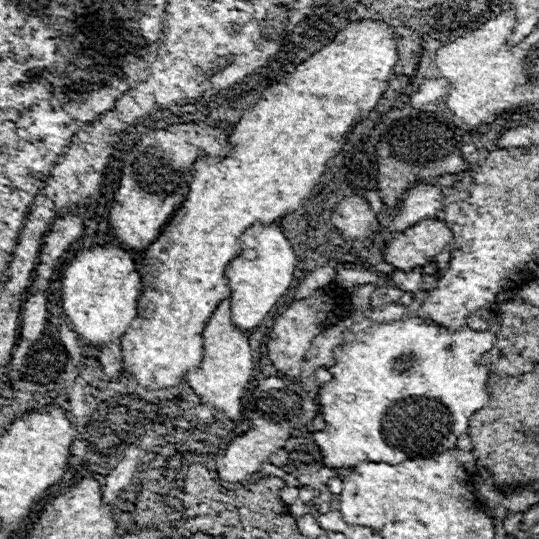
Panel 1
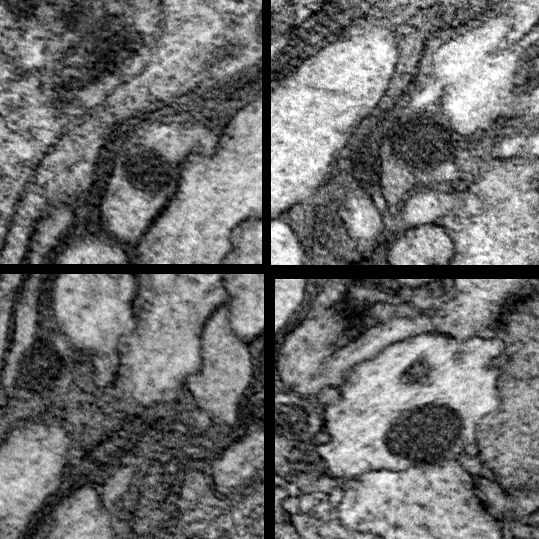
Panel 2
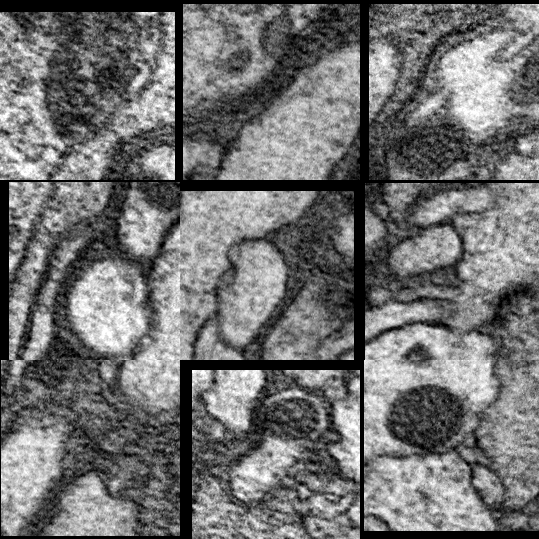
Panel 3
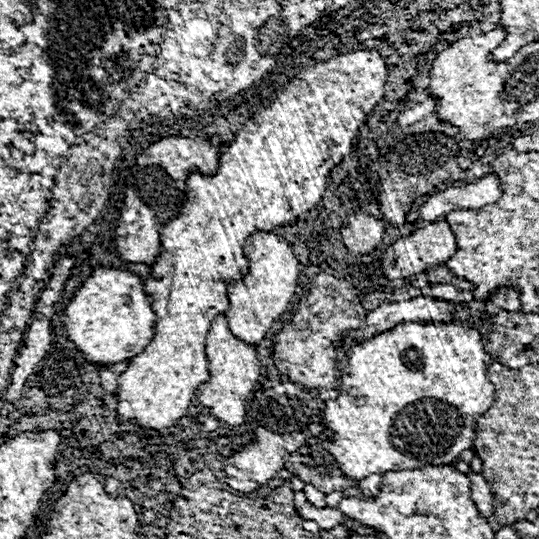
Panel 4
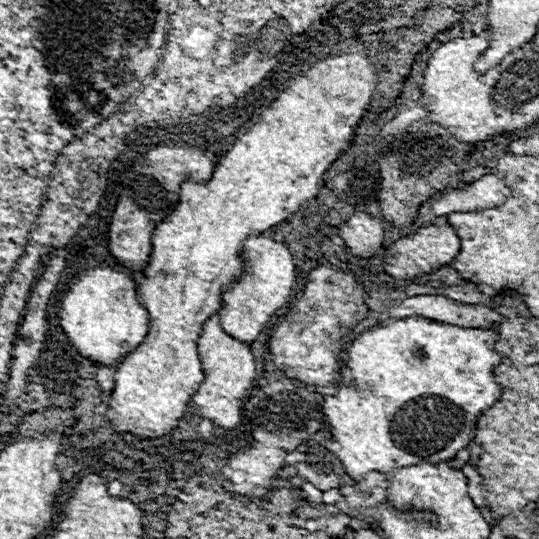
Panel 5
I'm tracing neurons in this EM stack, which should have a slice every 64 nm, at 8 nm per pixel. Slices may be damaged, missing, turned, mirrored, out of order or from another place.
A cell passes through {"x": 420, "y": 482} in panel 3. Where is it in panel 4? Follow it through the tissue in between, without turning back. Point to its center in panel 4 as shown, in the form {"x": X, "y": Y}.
{"x": 427, "y": 512}

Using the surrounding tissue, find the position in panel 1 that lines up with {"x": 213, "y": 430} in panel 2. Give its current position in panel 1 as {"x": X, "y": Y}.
{"x": 216, "y": 426}

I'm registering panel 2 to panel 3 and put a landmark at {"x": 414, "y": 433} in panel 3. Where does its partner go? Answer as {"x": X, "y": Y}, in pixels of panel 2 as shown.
{"x": 414, "y": 448}

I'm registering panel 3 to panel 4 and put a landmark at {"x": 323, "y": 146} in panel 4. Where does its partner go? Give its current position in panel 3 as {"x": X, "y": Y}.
{"x": 325, "y": 146}

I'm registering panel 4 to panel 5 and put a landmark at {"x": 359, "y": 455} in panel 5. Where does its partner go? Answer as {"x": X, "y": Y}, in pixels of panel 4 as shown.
{"x": 362, "y": 459}

